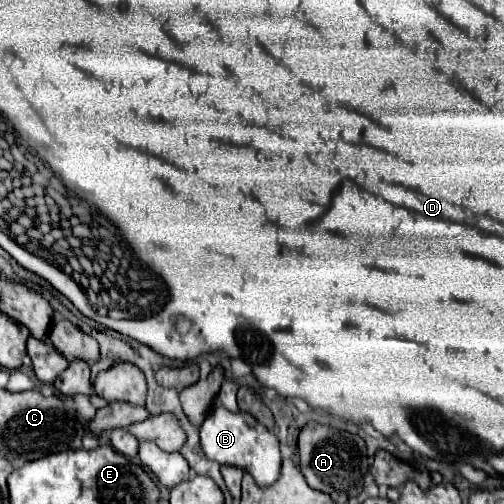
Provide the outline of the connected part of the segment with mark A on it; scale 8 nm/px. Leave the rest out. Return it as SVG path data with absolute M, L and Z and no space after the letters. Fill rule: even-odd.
M308 422L300 430L298 450L302 474L312 488L328 494L346 494L346 496L356 496L362 490L362 482L368 472L368 456L366 444L360 444L360 438L356 434L318 422Z

